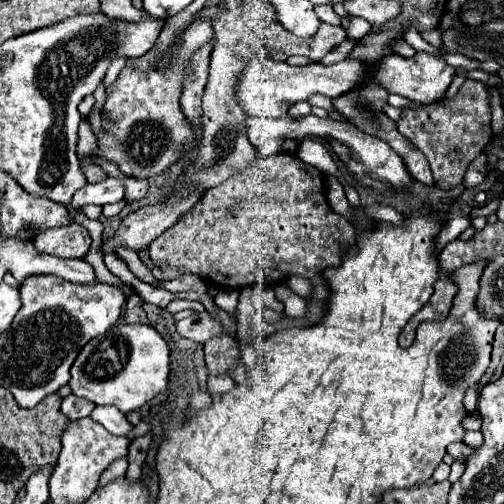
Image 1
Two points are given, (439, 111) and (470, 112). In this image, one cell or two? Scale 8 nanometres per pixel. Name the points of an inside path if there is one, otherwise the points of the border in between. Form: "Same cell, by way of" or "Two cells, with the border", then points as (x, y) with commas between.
Same cell, by way of (455, 108)

